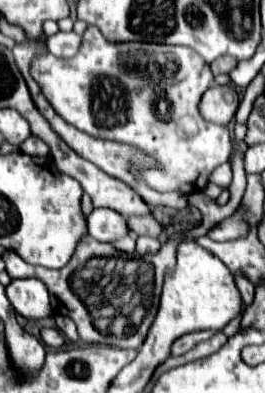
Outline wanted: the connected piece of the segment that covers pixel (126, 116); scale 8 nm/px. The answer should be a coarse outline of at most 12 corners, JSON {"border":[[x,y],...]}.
{"border":[[108,41],[48,53],[32,77],[92,137],[164,167],[198,193],[230,159],[198,109],[214,81],[188,47]]}

